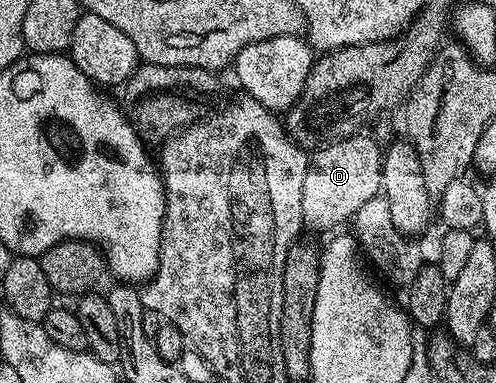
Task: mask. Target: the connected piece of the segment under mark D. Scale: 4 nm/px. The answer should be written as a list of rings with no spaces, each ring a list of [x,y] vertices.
[[[368,134],[347,136],[344,140],[334,140],[311,153],[306,170],[306,182],[302,182],[302,218],[305,229],[313,228],[316,232],[331,233],[335,224],[344,224],[351,221],[362,210],[370,198],[381,195],[382,166],[384,158],[381,145],[376,145]]]

